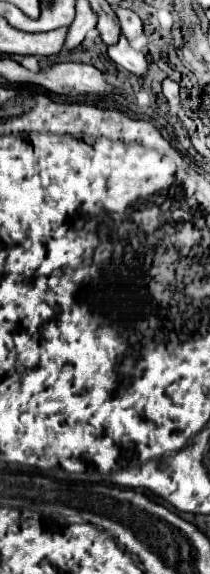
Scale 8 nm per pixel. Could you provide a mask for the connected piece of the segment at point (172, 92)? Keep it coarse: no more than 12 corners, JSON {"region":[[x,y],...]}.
{"region":[[169,77],[163,79],[163,95],[171,111],[179,107],[179,85]]}

